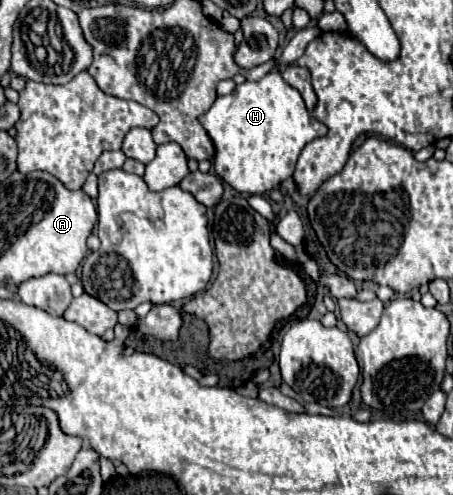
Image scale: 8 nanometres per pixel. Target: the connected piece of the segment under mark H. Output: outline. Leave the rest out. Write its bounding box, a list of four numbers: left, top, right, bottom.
[200,73,328,195]

